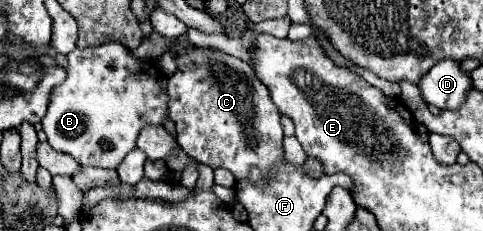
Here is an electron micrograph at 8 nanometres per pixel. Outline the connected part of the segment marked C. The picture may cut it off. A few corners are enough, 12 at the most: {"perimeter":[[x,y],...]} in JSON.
{"perimeter":[[218,48],[178,56],[168,116],[190,158],[274,170],[280,110]]}

